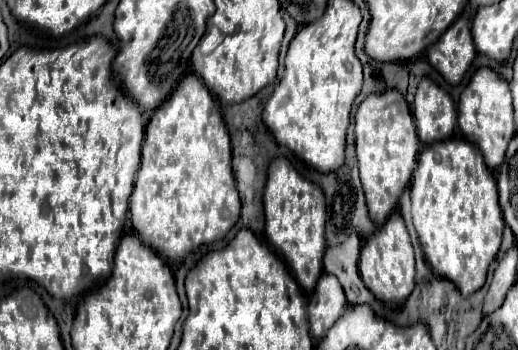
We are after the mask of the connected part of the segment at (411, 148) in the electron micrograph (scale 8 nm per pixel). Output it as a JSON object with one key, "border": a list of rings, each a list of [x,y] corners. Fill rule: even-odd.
{"border":[[[390,88],[384,92],[368,94],[356,112],[356,154],[360,164],[360,178],[374,224],[386,222],[388,214],[394,212],[400,194],[410,182],[420,142],[414,126],[410,106],[400,90]]]}

